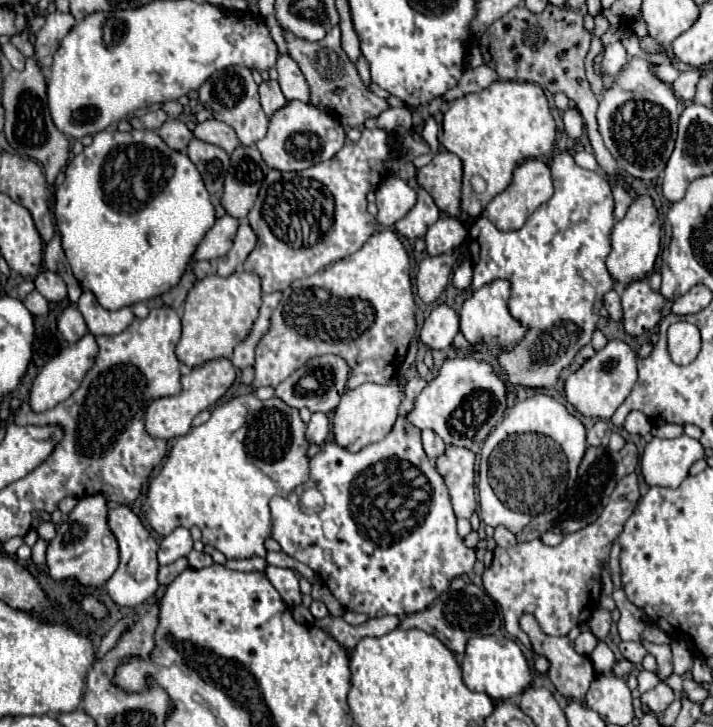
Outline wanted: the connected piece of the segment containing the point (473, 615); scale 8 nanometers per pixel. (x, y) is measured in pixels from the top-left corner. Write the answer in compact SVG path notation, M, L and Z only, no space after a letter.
M468 584L460 592L452 592L452 590L444 592L442 596L438 596L438 600L430 608L406 616L402 620L402 628L404 630L422 628L428 634L434 634L452 652L464 652L464 646L466 646L468 638L496 634L500 630L500 616L498 616L496 602L482 588L478 588L474 584Z

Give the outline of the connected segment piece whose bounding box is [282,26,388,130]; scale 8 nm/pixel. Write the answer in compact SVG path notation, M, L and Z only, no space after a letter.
M334 26L322 40L310 42L294 36L292 32L282 30L282 36L288 44L288 54L290 58L298 64L302 74L306 76L306 82L310 86L310 102L324 110L328 116L334 116L344 128L358 128L364 130L364 122L368 118L378 116L382 110L388 108L384 98L378 98L370 90L364 88L358 70L354 64L348 60L346 52L340 46L340 28Z

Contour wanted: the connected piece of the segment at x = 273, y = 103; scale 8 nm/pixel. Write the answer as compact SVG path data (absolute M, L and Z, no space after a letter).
M266 80L260 84L260 102L262 102L262 110L268 116L272 116L278 108L282 108L286 104L286 98L284 98L278 82Z

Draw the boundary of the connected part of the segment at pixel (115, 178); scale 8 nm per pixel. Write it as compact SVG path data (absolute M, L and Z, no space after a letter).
M152 130L98 132L94 142L70 160L66 180L56 188L54 218L74 276L106 310L134 306L172 290L216 220L214 206L196 166L186 154L168 148Z

